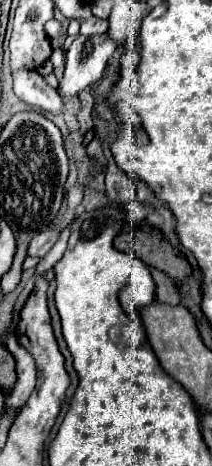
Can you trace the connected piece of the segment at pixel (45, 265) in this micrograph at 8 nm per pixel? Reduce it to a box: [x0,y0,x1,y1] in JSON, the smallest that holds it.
[36,220,74,274]

